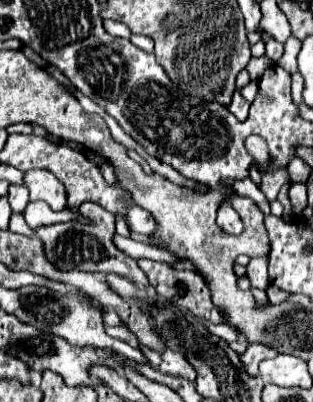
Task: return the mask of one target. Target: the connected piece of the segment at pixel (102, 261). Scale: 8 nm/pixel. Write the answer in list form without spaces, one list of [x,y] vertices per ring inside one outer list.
[[[83,203],[79,207],[79,215],[87,219],[87,223],[81,221],[67,221],[67,223],[57,223],[57,225],[47,225],[37,229],[37,237],[45,245],[45,255],[47,259],[59,267],[61,271],[99,271],[99,273],[117,273],[125,279],[131,279],[141,285],[149,285],[145,279],[145,273],[139,269],[133,257],[125,255],[123,251],[117,249],[113,243],[115,237],[115,217],[99,207],[97,203]]]

